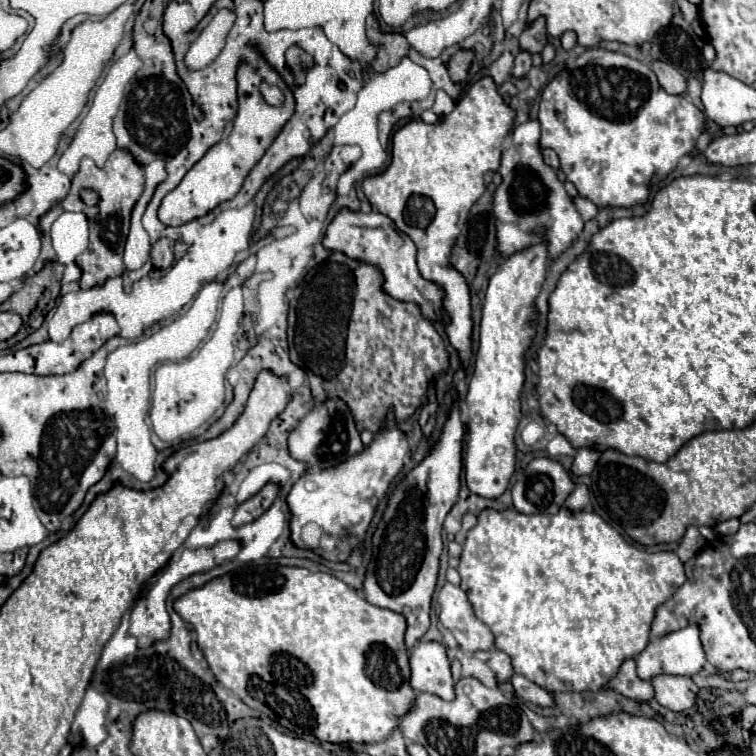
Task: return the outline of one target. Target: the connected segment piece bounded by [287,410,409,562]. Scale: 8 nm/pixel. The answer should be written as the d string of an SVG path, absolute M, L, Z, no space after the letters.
M389 410L383 420L383 428L379 428L379 432L373 434L373 440L369 446L365 446L361 452L353 454L351 458L347 458L337 466L331 466L319 472L307 472L305 476L299 478L299 482L293 486L293 490L287 496L287 504L293 514L291 540L295 544L303 542L301 540L303 526L309 522L315 522L323 528L325 534L337 538L339 562L347 560L351 550L363 544L375 506L385 496L391 480L403 468L403 460L407 454L409 454L407 436L399 430L393 410Z

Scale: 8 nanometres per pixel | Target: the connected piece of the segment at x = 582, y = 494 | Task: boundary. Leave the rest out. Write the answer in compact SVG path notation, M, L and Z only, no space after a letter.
M579 484L565 500L565 506L569 506L569 510L583 510L587 502L589 502L589 490L585 484Z

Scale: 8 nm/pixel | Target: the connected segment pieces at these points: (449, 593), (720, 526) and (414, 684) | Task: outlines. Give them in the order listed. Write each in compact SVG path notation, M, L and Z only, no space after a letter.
M445 584L439 590L439 620L441 624L451 630L455 640L463 650L489 650L493 648L493 632L487 624L483 624L471 610L467 594L453 584Z
M732 518L730 520L718 523L713 530L715 534L720 536L734 534L739 529L739 522L739 518Z
M421 642L411 650L411 688L415 694L427 692L443 700L453 700L453 678L451 666L447 660L445 646L437 642Z

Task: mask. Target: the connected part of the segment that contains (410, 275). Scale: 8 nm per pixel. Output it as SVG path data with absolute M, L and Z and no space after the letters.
M341 208L339 214L327 226L323 246L329 250L345 252L345 254L349 254L349 258L357 258L361 262L379 266L385 276L387 294L391 294L397 300L417 302L429 320L441 318L443 292L433 282L427 282L421 278L421 274L417 270L417 262L415 262L417 248L415 248L413 240L407 234L401 234L385 214L381 214L377 210L365 214L365 212L353 212L349 208Z

